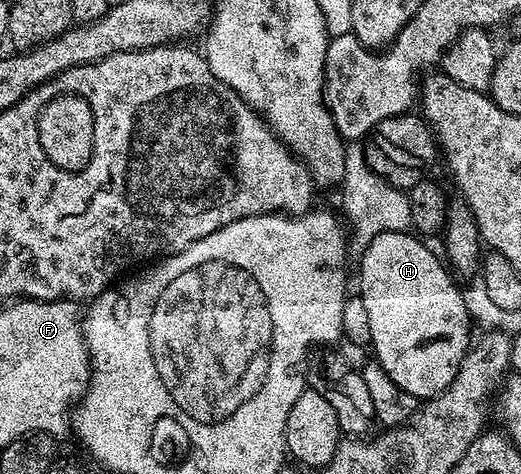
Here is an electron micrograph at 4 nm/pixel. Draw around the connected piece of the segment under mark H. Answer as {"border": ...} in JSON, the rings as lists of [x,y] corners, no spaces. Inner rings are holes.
{"border":[[[410,231],[405,232],[386,232],[385,234],[377,234],[377,238],[373,238],[373,242],[369,242],[369,246],[364,248],[359,260],[359,288],[363,301],[365,302],[365,311],[369,313],[369,330],[371,331],[370,347],[375,348],[374,359],[385,370],[385,374],[389,374],[389,378],[393,378],[393,382],[397,382],[397,386],[401,386],[401,390],[405,390],[409,394],[413,394],[420,401],[426,402],[432,396],[439,396],[449,386],[449,382],[453,382],[453,378],[457,378],[461,362],[467,356],[467,349],[473,343],[473,325],[469,314],[466,312],[465,302],[463,301],[463,293],[457,283],[456,277],[449,271],[448,265],[444,263],[440,257],[434,256],[426,249],[424,241],[418,235],[412,234]]]}

